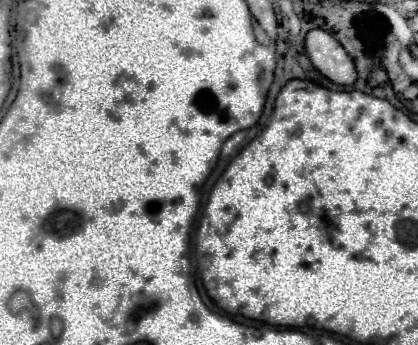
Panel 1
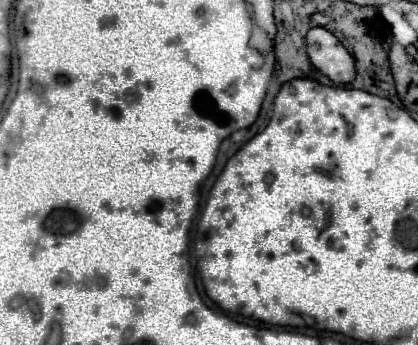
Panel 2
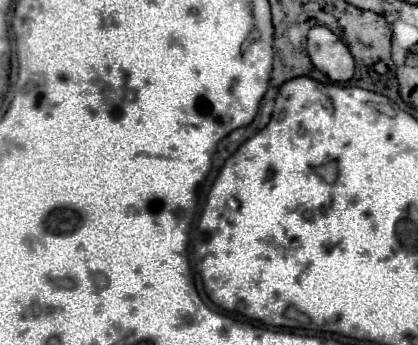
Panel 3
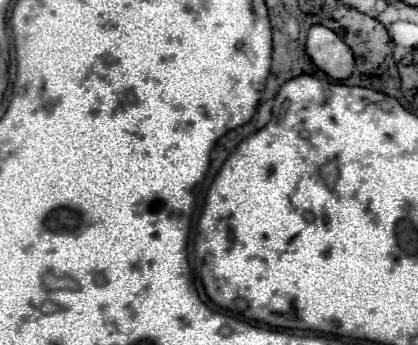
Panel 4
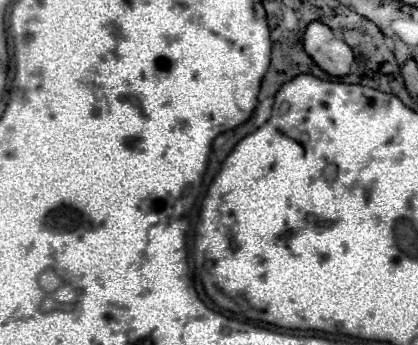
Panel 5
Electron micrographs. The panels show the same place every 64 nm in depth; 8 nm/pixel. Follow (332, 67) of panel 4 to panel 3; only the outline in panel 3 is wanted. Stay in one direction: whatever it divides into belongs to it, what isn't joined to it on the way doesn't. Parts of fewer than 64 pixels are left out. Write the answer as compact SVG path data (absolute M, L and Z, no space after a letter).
M314 26L306 44L312 64L334 82L348 82L354 76L354 58L346 44L326 26Z

